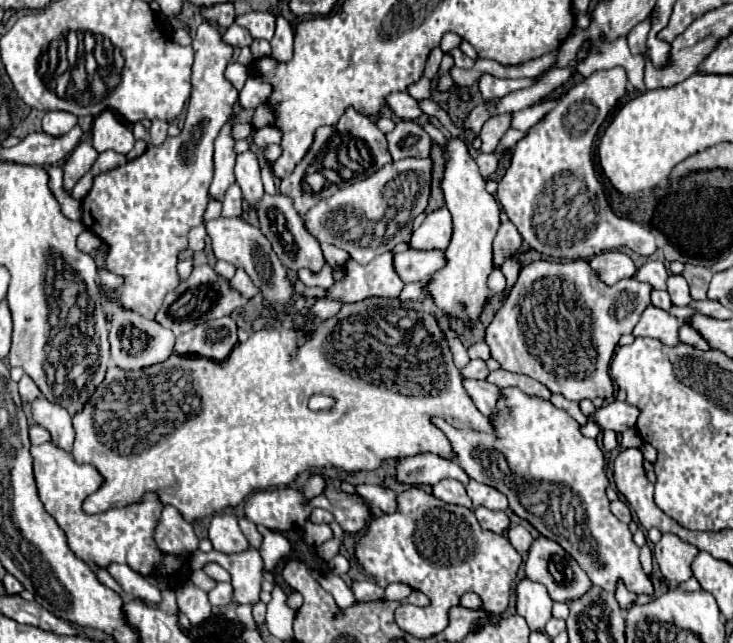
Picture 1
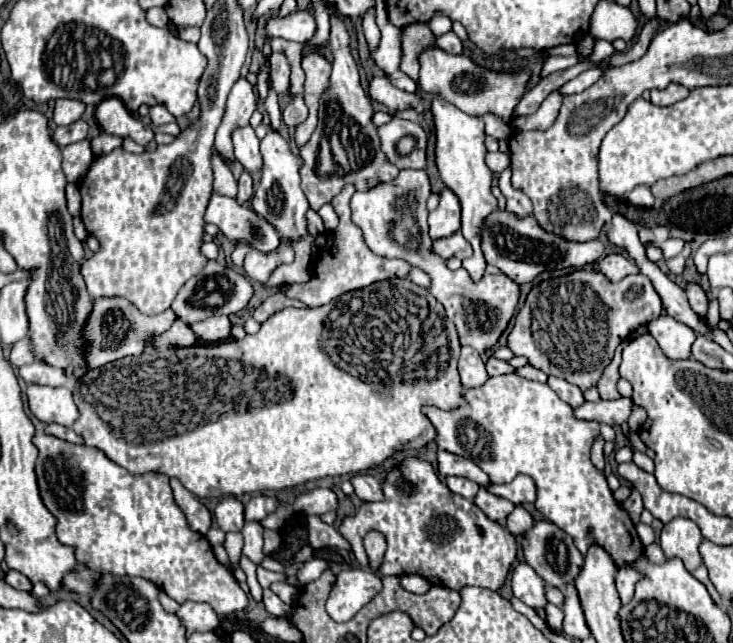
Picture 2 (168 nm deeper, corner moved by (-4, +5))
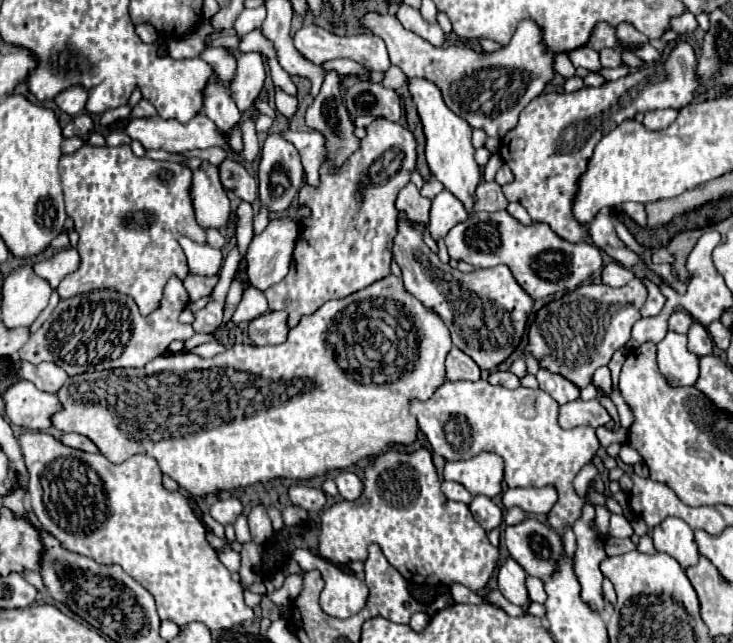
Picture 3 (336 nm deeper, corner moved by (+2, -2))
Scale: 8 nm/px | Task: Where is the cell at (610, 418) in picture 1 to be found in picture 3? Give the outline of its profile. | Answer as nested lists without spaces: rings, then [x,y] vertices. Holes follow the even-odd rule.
[[[577,399],[577,401],[571,401],[571,403],[559,407],[557,421],[563,429],[571,429],[571,427],[579,427],[579,425],[601,427],[601,425],[607,425],[611,421],[611,417],[597,399],[591,399],[591,401]]]

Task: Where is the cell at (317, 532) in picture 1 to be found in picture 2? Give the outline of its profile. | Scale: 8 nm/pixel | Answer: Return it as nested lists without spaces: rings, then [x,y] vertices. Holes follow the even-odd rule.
[[[407,458],[403,464],[393,468],[383,482],[385,500],[383,502],[363,502],[353,518],[345,518],[339,526],[341,536],[355,550],[355,558],[361,566],[369,566],[367,552],[363,548],[363,538],[367,532],[377,530],[387,540],[387,550],[381,566],[375,570],[379,578],[399,576],[399,574],[419,574],[433,586],[443,586],[451,590],[461,590],[465,586],[483,586],[489,590],[499,590],[507,578],[511,564],[517,558],[517,540],[501,524],[489,520],[471,500],[453,494],[433,472],[429,462],[417,458]]]

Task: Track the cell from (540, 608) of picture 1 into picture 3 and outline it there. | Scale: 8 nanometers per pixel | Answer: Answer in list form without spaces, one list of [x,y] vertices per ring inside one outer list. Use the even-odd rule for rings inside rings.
[[[507,559],[497,573],[497,583],[499,583],[499,591],[503,593],[505,599],[509,599],[511,603],[525,607],[529,603],[529,595],[527,595],[527,587],[525,587],[525,571],[523,567],[515,561],[515,559]]]

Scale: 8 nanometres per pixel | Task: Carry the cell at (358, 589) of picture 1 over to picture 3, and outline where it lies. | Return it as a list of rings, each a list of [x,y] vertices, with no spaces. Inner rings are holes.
[[[295,549],[293,559],[303,565],[303,569],[317,569],[325,581],[325,587],[321,591],[321,609],[327,615],[347,619],[355,613],[359,613],[365,607],[369,589],[367,585],[357,579],[353,573],[341,571],[333,563],[321,559],[319,555],[313,555],[307,549]]]

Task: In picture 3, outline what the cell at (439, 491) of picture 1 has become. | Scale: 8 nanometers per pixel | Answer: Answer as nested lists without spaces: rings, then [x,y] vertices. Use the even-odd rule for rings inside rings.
[[[443,481],[441,491],[451,501],[459,501],[459,503],[465,503],[465,505],[469,505],[473,501],[473,495],[461,483],[457,483],[457,481]]]

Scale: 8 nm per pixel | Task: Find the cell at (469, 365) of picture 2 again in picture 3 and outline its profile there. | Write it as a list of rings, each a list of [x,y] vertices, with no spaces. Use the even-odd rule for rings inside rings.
[[[457,347],[449,351],[445,367],[449,381],[479,381],[481,377],[481,369],[477,367],[477,363]]]

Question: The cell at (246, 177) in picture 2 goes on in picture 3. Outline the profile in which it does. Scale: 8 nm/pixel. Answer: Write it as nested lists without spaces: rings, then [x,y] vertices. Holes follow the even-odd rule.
[[[227,157],[219,165],[219,181],[227,191],[233,191],[241,201],[253,203],[257,199],[257,179],[233,157]]]

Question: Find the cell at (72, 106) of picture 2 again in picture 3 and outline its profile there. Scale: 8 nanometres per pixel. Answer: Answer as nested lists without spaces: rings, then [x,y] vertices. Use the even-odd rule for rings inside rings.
[[[75,85],[75,87],[59,93],[55,97],[55,101],[61,111],[65,111],[69,115],[79,115],[79,113],[83,113],[85,103],[87,103],[87,91],[81,85]]]

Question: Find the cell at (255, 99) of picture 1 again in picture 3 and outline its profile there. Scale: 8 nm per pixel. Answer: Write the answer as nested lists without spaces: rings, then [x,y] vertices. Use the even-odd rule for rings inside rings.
[[[275,89],[275,105],[277,105],[277,111],[283,113],[287,119],[293,119],[295,111],[297,111],[297,99],[283,93],[281,89]]]

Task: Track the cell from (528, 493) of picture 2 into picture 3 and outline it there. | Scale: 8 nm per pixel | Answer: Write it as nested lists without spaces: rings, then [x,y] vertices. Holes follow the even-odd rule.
[[[525,487],[525,489],[509,489],[503,493],[503,503],[507,509],[511,507],[521,507],[527,513],[549,513],[557,501],[557,491],[555,487]]]

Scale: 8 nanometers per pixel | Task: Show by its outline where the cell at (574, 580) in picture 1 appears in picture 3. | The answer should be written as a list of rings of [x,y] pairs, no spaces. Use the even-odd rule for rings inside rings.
[[[525,519],[505,529],[505,545],[511,557],[533,577],[547,579],[563,557],[561,537],[537,519]]]

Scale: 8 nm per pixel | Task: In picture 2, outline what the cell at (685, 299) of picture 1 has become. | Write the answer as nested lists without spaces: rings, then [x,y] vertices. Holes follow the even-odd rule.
[[[687,282],[685,294],[687,294],[687,300],[689,300],[691,308],[697,314],[705,314],[707,312],[707,294],[705,294],[705,290],[697,282]]]

